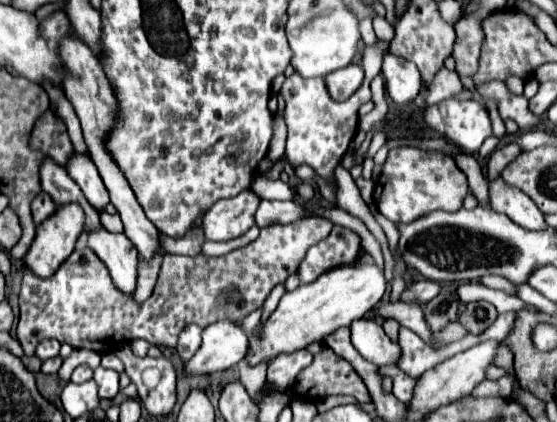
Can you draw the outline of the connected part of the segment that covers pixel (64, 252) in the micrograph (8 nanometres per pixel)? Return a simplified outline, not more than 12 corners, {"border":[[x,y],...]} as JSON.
{"border":[[62,204],[36,228],[24,264],[52,276],[84,230],[84,210]]}

